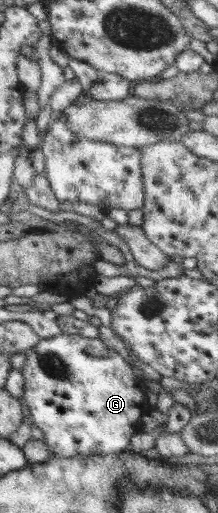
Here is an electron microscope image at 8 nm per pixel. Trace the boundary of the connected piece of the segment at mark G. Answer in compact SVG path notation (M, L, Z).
M77 333L39 338L36 346L26 354L26 363L21 368L23 400L30 409L31 421L43 432L43 441L50 452L70 458L127 450L130 438L141 430L141 417L150 410L146 387L130 367L100 339L85 338Z

